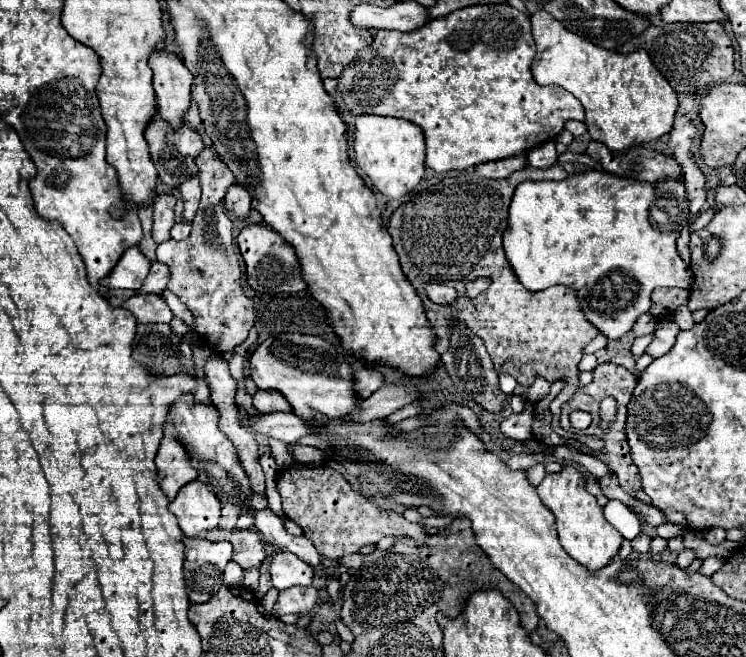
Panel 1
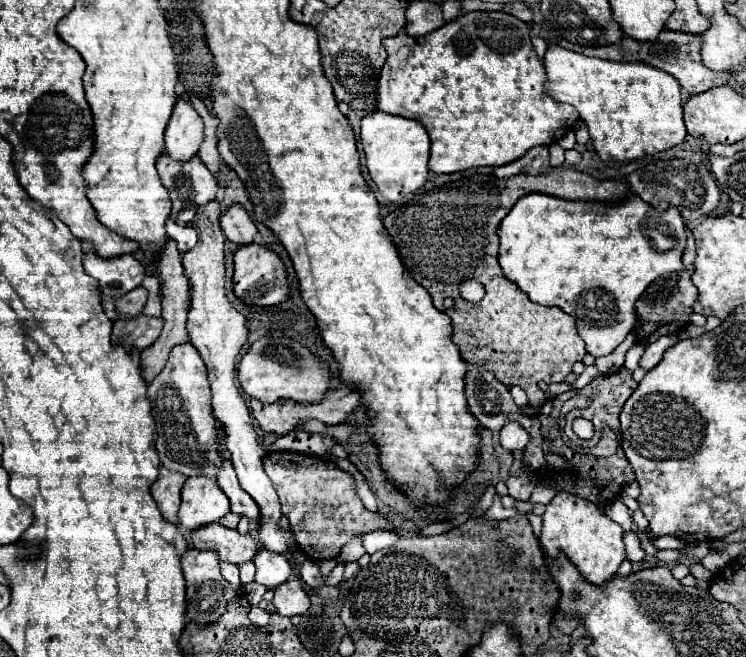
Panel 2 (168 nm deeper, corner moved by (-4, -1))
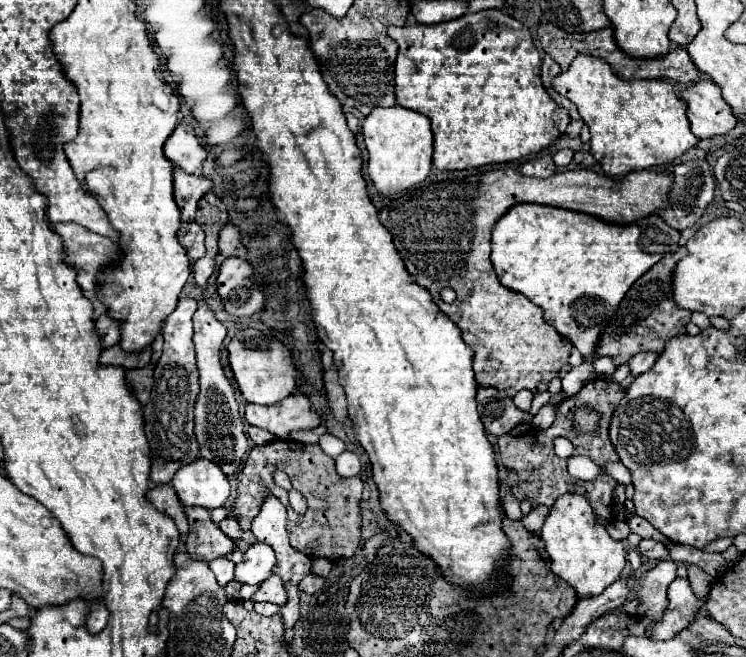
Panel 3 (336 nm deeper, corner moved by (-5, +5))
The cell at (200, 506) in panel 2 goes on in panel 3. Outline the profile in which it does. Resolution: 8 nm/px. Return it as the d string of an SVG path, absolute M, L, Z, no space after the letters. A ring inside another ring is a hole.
M196 458L180 468L172 480L172 486L184 506L202 506L206 510L220 508L230 496L230 482L218 464Z

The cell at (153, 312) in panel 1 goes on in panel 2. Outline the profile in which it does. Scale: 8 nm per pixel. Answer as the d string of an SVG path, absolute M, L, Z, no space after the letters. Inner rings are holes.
M139 314L137 318L129 318L129 322L113 322L113 342L123 338L125 340L125 346L131 348L139 348L139 350L145 350L149 348L161 334L161 328L163 328L163 318L157 318L157 316L145 316L145 314Z

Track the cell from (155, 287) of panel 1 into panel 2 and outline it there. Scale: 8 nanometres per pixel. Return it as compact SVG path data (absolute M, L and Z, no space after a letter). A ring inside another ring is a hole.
M143 286L135 288L129 294L121 296L121 300L117 300L117 312L121 316L137 316L143 310L147 298L149 298L149 292Z

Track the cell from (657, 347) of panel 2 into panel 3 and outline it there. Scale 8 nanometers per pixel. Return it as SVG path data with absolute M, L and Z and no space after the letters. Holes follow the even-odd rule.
M642 352L642 354L634 356L634 358L630 358L630 360L628 360L630 374L632 374L632 376L640 376L640 374L648 372L648 370L654 366L656 358L658 358L658 354L654 354L654 352Z

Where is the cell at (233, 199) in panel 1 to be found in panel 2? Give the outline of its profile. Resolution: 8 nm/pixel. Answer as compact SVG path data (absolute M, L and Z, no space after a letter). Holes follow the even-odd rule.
M233 204L221 216L221 230L229 242L251 244L259 240L259 230L243 204Z

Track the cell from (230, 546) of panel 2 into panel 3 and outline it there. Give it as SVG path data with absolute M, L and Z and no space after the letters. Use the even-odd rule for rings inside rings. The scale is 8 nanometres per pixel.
M184 508L190 536L186 538L186 552L194 560L214 560L228 556L234 550L234 542L210 520L210 512L206 508Z

